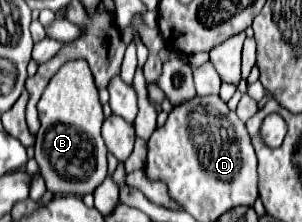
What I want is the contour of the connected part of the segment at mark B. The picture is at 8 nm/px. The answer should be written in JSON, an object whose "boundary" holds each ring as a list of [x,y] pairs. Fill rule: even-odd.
{"boundary":[[[65,62],[43,90],[37,110],[41,128],[35,142],[35,160],[47,188],[57,194],[91,194],[107,178],[107,148],[101,138],[105,118],[99,92],[87,62]]]}

